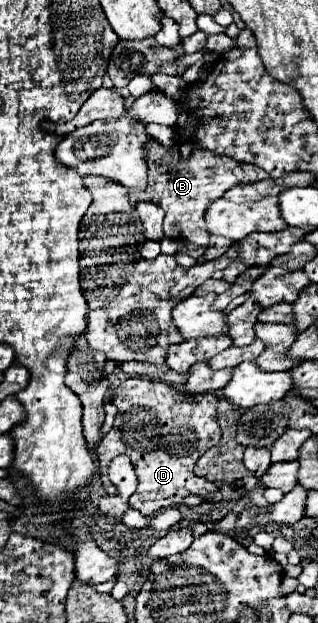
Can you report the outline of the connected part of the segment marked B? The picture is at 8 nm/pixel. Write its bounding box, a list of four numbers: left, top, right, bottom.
[131,140,269,246]

